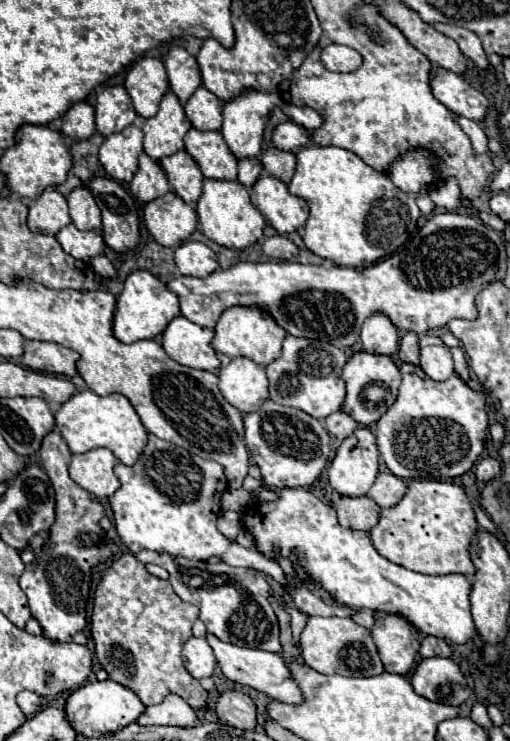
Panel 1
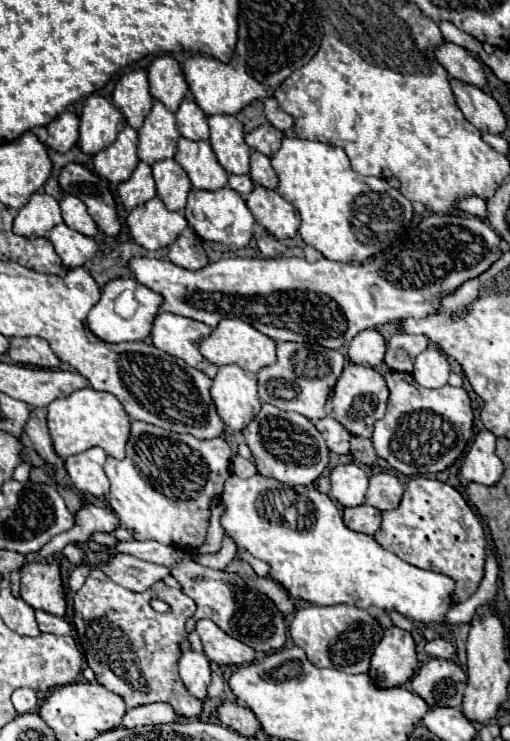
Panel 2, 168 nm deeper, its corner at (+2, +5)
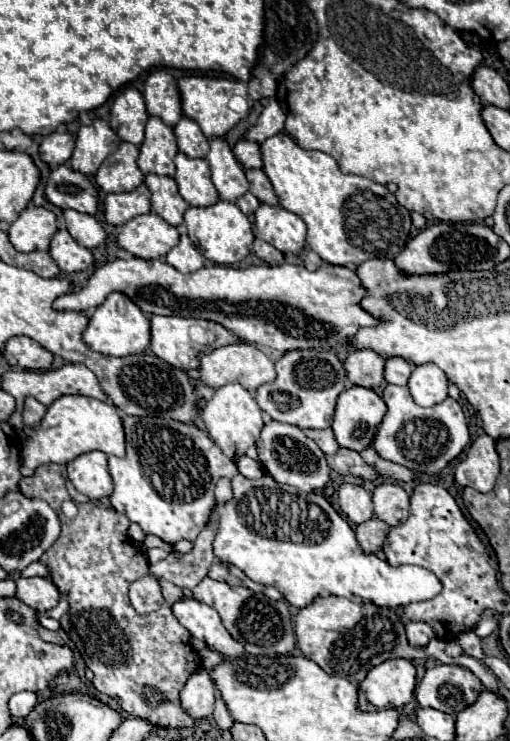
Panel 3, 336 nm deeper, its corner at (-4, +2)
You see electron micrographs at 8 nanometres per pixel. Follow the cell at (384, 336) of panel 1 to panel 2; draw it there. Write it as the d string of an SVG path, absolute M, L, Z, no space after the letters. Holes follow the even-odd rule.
M362 330L352 338L348 346L350 362L360 366L370 366L370 368L376 368L378 364L382 364L384 352L386 352L386 340L376 330Z

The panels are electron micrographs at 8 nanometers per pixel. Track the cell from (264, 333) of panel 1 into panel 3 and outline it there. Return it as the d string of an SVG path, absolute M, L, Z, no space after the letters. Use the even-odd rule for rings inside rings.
M240 341L234 345L224 345L218 347L210 353L204 353L200 357L200 371L202 371L202 381L214 389L226 385L226 383L242 383L248 391L256 391L262 383L268 383L276 377L276 369L274 369L274 361L260 351L254 343L248 341Z

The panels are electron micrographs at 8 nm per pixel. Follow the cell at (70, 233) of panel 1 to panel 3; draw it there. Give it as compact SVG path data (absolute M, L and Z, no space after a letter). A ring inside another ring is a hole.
M58 229L54 239L50 241L50 255L58 263L58 267L66 273L86 271L94 263L94 255L90 249L78 245L66 229Z

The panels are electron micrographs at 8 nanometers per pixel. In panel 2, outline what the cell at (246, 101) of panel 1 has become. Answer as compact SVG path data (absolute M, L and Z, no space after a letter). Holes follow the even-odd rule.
M212 116L208 126L210 146L226 174L248 174L250 150L244 146L242 124L234 116Z

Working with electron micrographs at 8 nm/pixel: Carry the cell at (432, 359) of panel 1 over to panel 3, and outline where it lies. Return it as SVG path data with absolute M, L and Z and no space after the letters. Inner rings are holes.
M434 363L418 365L408 381L414 401L422 407L432 407L448 397L448 377Z

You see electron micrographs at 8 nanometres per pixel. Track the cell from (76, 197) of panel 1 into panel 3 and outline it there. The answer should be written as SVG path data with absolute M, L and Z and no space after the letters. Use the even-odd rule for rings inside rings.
M66 209L64 211L64 219L66 219L66 229L70 231L70 235L88 249L96 249L104 239L104 227L98 223L96 217L86 215L86 213L78 213L74 209Z

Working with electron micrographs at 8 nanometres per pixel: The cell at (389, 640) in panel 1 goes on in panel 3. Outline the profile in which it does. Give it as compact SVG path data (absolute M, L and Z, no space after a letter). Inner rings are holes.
M390 659L370 669L360 683L360 709L378 711L404 707L416 687L416 667L406 659Z

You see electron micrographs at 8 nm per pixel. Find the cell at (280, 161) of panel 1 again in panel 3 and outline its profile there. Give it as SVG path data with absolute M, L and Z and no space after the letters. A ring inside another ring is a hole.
M248 169L246 171L246 177L248 177L248 183L250 183L250 191L262 201L262 203L268 203L268 205L278 205L278 197L272 189L272 183L270 179L266 177L266 173L262 169Z

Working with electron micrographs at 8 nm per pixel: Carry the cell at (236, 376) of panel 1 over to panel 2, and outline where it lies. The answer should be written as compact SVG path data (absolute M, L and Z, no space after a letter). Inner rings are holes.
M220 366L218 368L218 374L216 374L214 384L210 388L210 398L216 406L220 420L224 422L224 432L228 432L228 434L244 430L262 408L262 402L256 394L256 376L240 370L238 366Z

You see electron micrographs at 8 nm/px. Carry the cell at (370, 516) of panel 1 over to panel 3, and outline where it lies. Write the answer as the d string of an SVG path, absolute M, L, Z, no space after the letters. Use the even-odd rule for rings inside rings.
M372 517L370 521L364 521L362 525L356 525L354 531L356 531L356 539L358 539L360 547L366 553L376 553L382 547L390 527L382 519Z

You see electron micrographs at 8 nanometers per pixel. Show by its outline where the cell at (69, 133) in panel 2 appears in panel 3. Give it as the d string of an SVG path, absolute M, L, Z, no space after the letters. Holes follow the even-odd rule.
M50 133L40 145L40 157L52 169L68 163L70 153L74 151L74 137L70 133Z

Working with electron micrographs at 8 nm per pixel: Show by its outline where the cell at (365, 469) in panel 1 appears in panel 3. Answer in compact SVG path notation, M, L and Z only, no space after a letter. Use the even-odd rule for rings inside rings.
M342 483L340 491L340 509L352 523L362 523L372 517L372 499L368 489L362 485L352 485L352 483Z

